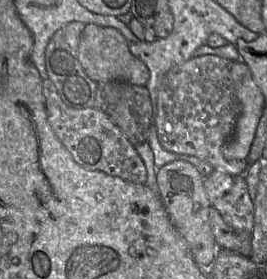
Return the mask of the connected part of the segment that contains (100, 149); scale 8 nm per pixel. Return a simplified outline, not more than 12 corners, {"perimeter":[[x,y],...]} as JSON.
{"perimeter":[[50,78],[50,124],[78,165],[146,183],[110,116],[68,106]]}

